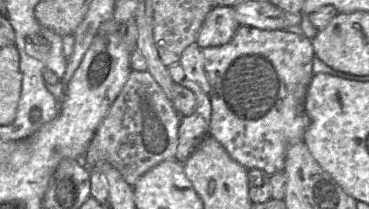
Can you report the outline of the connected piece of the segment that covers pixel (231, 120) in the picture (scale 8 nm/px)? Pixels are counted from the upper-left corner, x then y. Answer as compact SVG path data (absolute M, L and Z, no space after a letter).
M240 26L229 43L203 48L202 55L210 84L208 96L212 112L209 134L226 149L233 160L247 170L260 169L270 176L283 172L287 148L303 141L309 125L305 100L314 75L312 40L299 30L261 30Z

